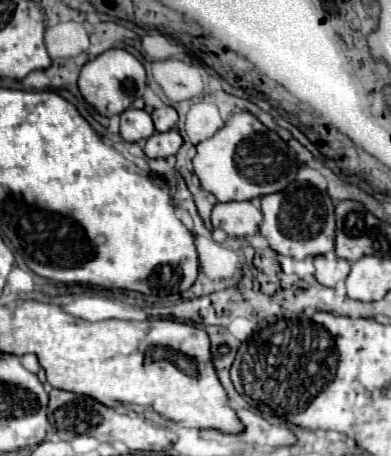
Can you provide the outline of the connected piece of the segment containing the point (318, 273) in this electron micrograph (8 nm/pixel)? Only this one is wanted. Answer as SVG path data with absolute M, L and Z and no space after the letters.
M335 253L319 255L313 261L315 261L315 279L325 287L335 287L349 275L351 269L349 261L339 259Z

